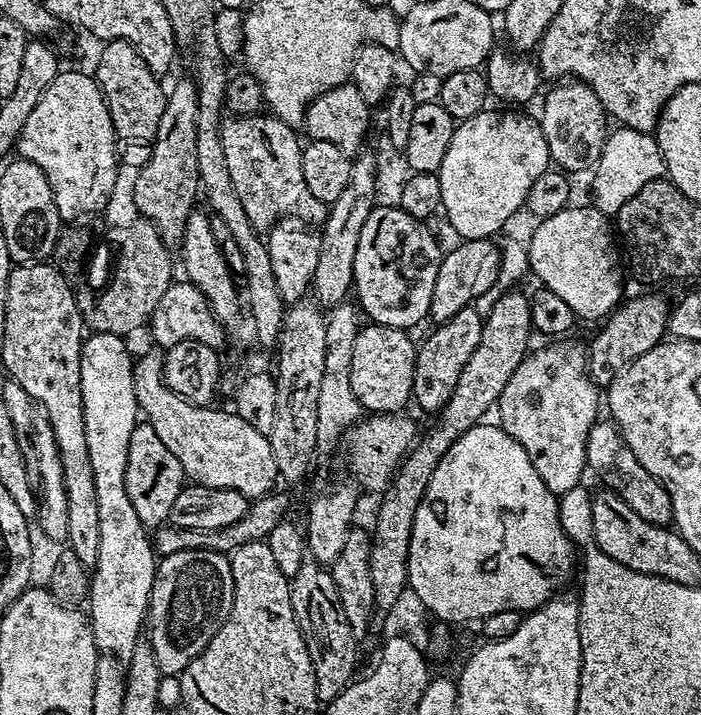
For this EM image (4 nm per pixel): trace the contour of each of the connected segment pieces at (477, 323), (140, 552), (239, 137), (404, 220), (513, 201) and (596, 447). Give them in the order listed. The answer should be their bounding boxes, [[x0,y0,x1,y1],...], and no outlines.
[[412,307,483,414],[80,333,158,662],[220,114,329,230],[352,203,443,330],[438,106,550,238],[585,418,672,525]]

